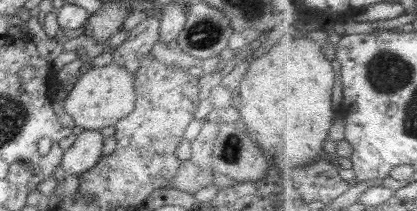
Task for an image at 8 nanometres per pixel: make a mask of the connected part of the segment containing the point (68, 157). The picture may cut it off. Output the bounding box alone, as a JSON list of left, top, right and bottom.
[62,130,104,175]

